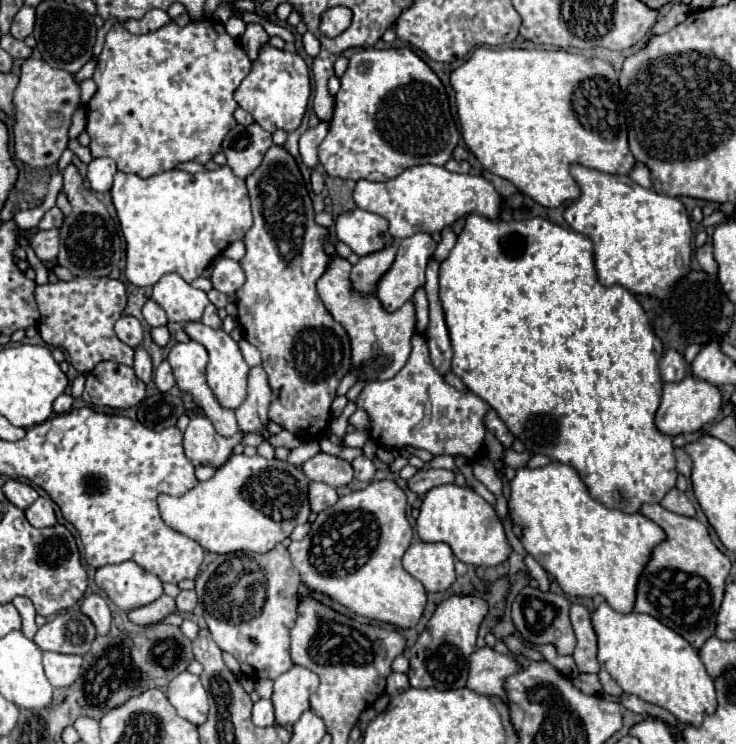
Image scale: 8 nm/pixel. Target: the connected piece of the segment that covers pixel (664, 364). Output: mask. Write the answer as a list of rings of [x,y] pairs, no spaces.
[[[668,349],[660,359],[660,373],[664,381],[680,381],[688,373],[688,365],[678,351]]]

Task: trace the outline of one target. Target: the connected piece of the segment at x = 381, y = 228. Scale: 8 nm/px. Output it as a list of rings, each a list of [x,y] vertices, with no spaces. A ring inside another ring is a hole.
[[[364,209],[340,213],[336,217],[334,229],[338,239],[360,257],[382,251],[394,243],[394,237],[388,231],[388,221]]]

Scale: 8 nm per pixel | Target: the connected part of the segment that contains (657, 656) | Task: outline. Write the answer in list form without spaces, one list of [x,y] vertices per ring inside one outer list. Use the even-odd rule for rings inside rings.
[[[606,601],[594,611],[592,623],[598,635],[598,661],[624,693],[632,693],[652,705],[670,711],[678,723],[698,727],[704,715],[714,713],[714,681],[706,673],[698,651],[678,633],[644,613],[622,615]]]

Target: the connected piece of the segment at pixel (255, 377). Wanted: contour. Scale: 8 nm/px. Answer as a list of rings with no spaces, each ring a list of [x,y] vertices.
[[[252,367],[248,375],[248,397],[236,409],[236,419],[242,431],[246,433],[260,433],[268,437],[264,425],[268,423],[268,405],[270,405],[270,385],[266,379],[266,371],[262,367]]]

